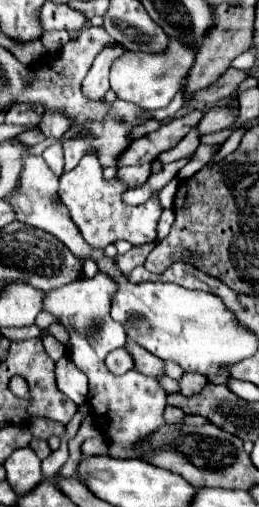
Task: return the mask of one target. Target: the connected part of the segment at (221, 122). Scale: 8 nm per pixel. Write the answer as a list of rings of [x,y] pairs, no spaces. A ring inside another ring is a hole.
[[[219,104],[215,108],[211,108],[205,118],[201,120],[201,124],[197,126],[199,130],[199,138],[205,134],[213,134],[219,130],[229,128],[233,122],[237,120],[237,110],[231,110],[227,104]]]

